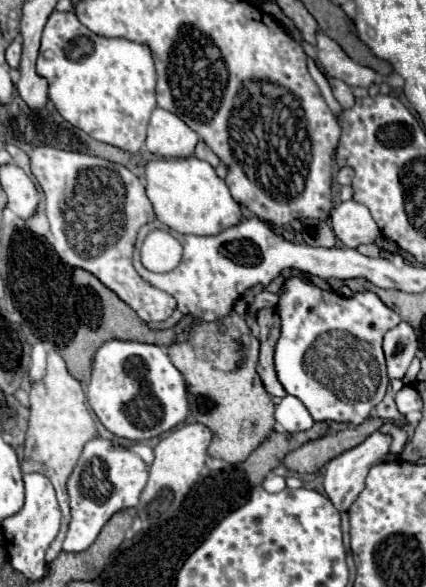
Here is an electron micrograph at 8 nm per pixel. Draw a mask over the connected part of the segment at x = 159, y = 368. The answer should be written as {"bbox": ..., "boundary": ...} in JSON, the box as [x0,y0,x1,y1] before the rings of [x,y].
{"bbox":[87,341,187,441],"boundary":[[[107,341],[93,359],[87,399],[99,421],[117,437],[143,441],[171,431],[187,419],[187,385],[183,373],[159,345],[137,341]]]}

